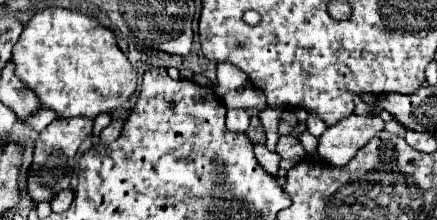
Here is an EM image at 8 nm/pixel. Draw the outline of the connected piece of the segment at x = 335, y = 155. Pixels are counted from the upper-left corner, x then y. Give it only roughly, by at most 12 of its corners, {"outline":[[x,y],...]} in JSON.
{"outline":[[349,115],[319,137],[331,165],[351,157],[383,131],[379,115]]}

